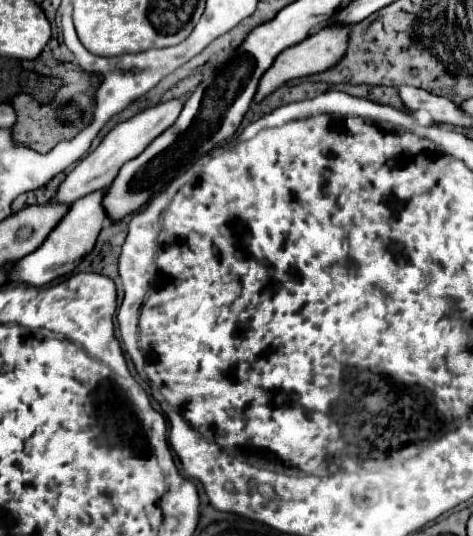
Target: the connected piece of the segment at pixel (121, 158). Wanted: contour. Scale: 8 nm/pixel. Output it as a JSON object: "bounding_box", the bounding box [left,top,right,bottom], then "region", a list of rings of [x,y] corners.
{"bounding_box":[55,99,183,203],"region":[[[169,99],[169,101],[157,103],[157,105],[153,105],[153,107],[147,107],[147,109],[139,111],[137,115],[133,115],[131,119],[127,119],[127,121],[115,125],[115,127],[103,137],[103,141],[99,143],[99,147],[97,147],[93,153],[89,153],[87,157],[83,157],[83,159],[77,163],[77,167],[67,175],[67,179],[61,183],[61,187],[59,187],[59,191],[57,191],[55,201],[75,203],[77,199],[85,197],[85,195],[91,193],[91,191],[109,187],[109,185],[113,183],[113,179],[117,177],[119,169],[121,169],[127,161],[135,159],[141,151],[147,149],[147,145],[149,145],[155,137],[159,137],[165,129],[169,129],[169,127],[175,123],[175,119],[177,119],[177,115],[181,113],[181,109],[183,109],[183,99]]]}

